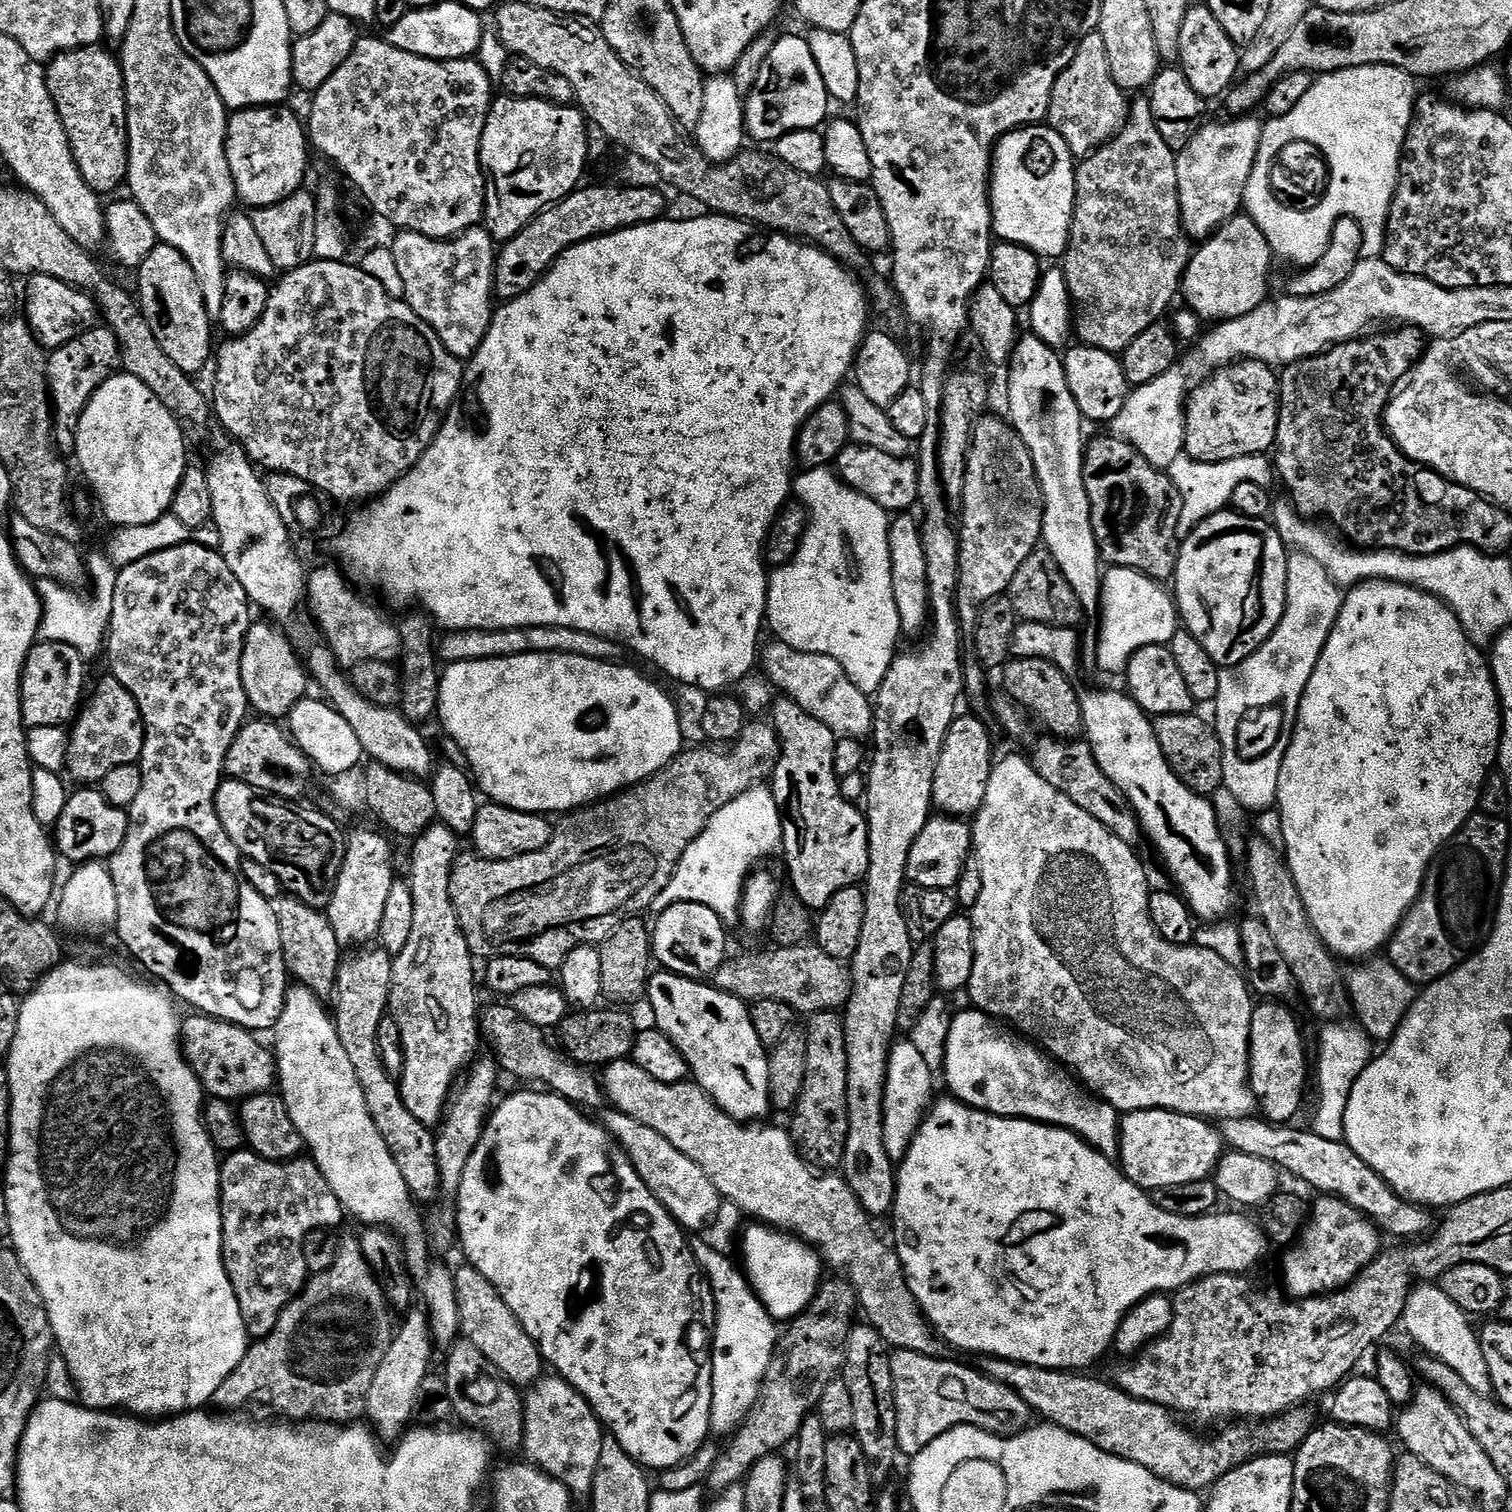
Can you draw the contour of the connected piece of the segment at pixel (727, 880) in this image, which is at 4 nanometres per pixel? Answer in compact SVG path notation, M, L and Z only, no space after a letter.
M757 786L746 790L741 796L734 798L734 802L722 806L722 810L713 814L699 838L685 850L672 881L665 886L662 894L658 894L658 898L654 898L651 911L659 914L675 904L701 904L714 910L722 918L735 917L740 907L742 889L750 873L757 867L755 864L775 852L777 855L781 851L783 838L782 808L773 796L771 787Z

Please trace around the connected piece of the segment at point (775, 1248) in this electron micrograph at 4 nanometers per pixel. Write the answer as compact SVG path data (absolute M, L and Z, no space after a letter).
M759 1222L743 1229L744 1241L739 1241L738 1252L744 1255L742 1272L751 1289L777 1322L791 1322L805 1312L822 1283L822 1261L815 1248L797 1237Z

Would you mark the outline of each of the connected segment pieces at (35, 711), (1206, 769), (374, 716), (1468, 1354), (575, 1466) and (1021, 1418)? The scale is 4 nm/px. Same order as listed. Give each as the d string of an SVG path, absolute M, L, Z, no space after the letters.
M37 642L33 646L20 687L22 718L28 728L59 728L75 721L85 695L84 666L86 659L70 645Z
M1196 714L1182 716L1155 717L1154 727L1158 746L1166 758L1166 762L1174 770L1176 777L1198 795L1205 798L1215 797L1215 792L1221 791L1223 785L1222 758L1219 738L1216 737L1213 725L1199 720Z
M358 694L354 700L342 700L331 705L350 726L369 759L415 779L425 779L431 775L434 763L432 764L430 750L423 736L415 729L417 727L405 719L402 712L393 707L370 704Z
M1424 1282L1413 1287L1408 1293L1408 1301L1404 1307L1402 1328L1408 1331L1408 1336L1427 1355L1436 1357L1444 1364L1454 1369L1466 1382L1466 1386L1473 1388L1478 1394L1491 1397L1493 1395L1490 1374L1486 1370L1486 1362L1482 1358L1480 1341L1477 1333L1472 1332L1473 1321L1469 1313L1463 1312L1458 1305L1450 1302L1443 1287L1432 1282Z
M556 1374L551 1375L537 1379L536 1383L523 1393L522 1452L529 1456L525 1457L544 1475L560 1480L569 1492L577 1497L587 1497L596 1477L600 1447L606 1432L600 1423L600 1417L588 1405L587 1400L567 1380Z
M905 1348L891 1353L892 1381L894 1382L894 1402L896 1403L896 1447L905 1457L917 1456L934 1438L946 1434L958 1426L974 1426L995 1436L1017 1436L1029 1427L1030 1410L1014 1390L994 1382L983 1371L955 1364L952 1360L935 1360L935 1355L911 1352Z

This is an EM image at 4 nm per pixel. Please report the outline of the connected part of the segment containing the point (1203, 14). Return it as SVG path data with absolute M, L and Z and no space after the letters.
M1207 6L1188 8L1178 34L1178 46L1178 68L1193 90L1208 102L1215 96L1223 97L1234 82L1232 71L1235 73L1238 68L1238 48Z

